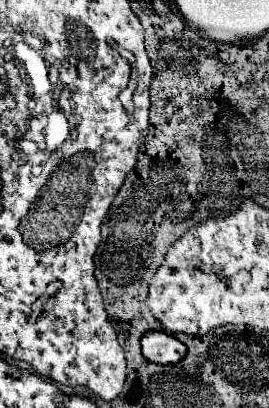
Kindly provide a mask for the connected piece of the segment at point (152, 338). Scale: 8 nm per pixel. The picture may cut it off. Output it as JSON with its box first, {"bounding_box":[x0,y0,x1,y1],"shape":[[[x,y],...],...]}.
{"bounding_box":[141,331,187,365],"shape":[[[165,331],[145,333],[141,339],[141,347],[143,347],[143,355],[151,363],[163,363],[163,365],[179,363],[187,353],[187,347],[177,337]]]}

